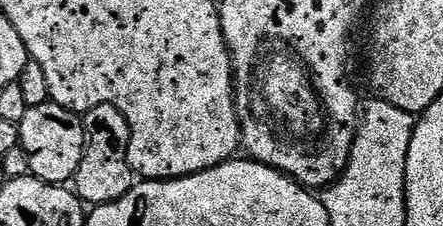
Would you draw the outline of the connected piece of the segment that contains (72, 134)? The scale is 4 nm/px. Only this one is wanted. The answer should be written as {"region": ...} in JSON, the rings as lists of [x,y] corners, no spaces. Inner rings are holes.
{"region":[[[48,100],[37,107],[26,109],[19,125],[20,147],[25,150],[29,161],[29,174],[56,186],[72,183],[85,151],[87,131],[84,121],[73,111],[63,108],[58,102]]]}

